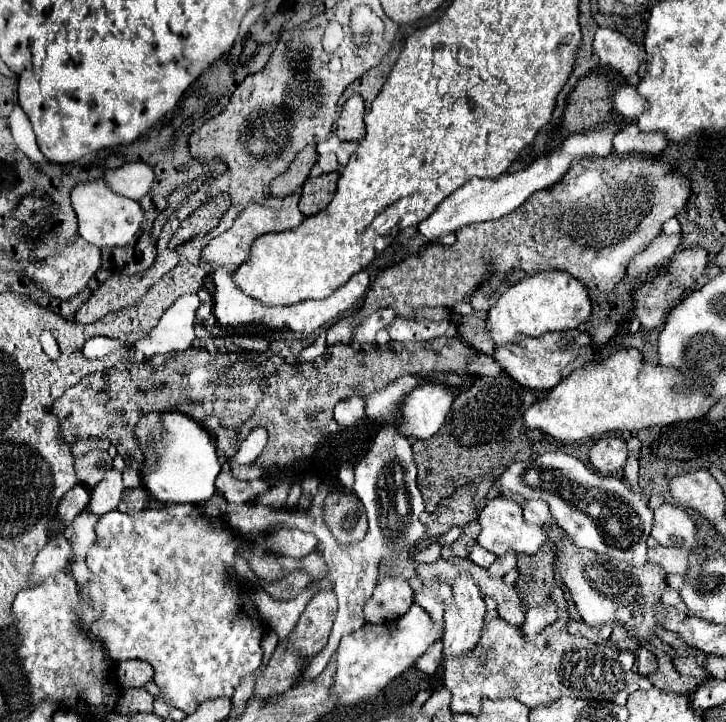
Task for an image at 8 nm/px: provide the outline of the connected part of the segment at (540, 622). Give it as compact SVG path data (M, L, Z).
M551 601L551 605L545 607L531 607L525 613L525 621L521 625L521 633L529 639L535 639L547 625L551 625L559 617L559 605Z

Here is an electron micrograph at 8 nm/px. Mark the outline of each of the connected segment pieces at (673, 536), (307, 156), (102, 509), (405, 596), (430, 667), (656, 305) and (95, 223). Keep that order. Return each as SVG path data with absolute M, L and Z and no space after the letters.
M663 503L655 509L651 537L655 537L661 545L693 549L697 545L697 527L685 509Z
M313 143L305 145L305 149L301 149L297 157L291 161L289 169L271 181L271 195L285 197L295 193L305 183L311 167L315 165L315 159L317 159L315 145Z
M111 469L107 471L107 475L103 477L103 481L91 491L91 501L87 505L87 511L91 511L93 515L101 517L113 509L117 509L117 503L123 497L123 479L121 473Z
M385 577L365 605L367 623L385 623L405 615L413 603L413 589L403 577Z
M435 641L419 659L417 659L417 669L423 673L435 673L437 667L441 665L441 649L443 649L443 641Z
M685 249L685 251L679 251L675 253L675 257L671 259L669 267L665 273L657 275L655 279L649 279L643 287L639 287L633 295L635 299L635 307L637 307L637 315L639 315L639 321L641 321L641 327L643 329L655 329L663 323L665 315L669 313L669 309L685 295L685 291L703 275L705 267L709 263L709 255L705 249Z
M103 179L79 183L71 193L71 203L79 219L79 235L95 247L123 247L137 233L143 221L143 209L137 201L113 193Z

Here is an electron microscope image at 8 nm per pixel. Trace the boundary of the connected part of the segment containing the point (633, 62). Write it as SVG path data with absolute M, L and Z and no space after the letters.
M609 27L597 29L595 39L593 39L593 49L599 55L603 65L617 69L623 77L637 73L643 61L641 49L633 41L629 41L625 35Z

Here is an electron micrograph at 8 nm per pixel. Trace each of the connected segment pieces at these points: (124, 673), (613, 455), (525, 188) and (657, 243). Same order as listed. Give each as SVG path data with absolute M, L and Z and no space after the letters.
M123 661L117 665L117 681L123 689L143 687L153 681L153 667L147 661Z
M603 437L591 447L589 457L591 457L591 465L599 473L613 475L623 467L623 463L629 457L627 443L621 437Z
M607 125L607 127L601 127L601 129L591 131L591 133L575 133L575 135L567 137L565 143L557 151L539 157L535 163L531 163L523 171L501 175L495 181L493 179L471 179L469 183L459 187L453 195L445 197L443 203L437 205L433 215L429 215L425 221L419 223L419 227L417 227L419 235L433 243L447 233L457 231L463 225L471 225L471 223L479 223L479 221L491 221L491 219L499 219L503 215L509 215L519 205L523 205L527 201L527 197L531 197L535 191L555 185L569 171L573 161L583 159L583 157L607 157L613 149L611 141L613 141L615 133L617 133L615 125Z
M663 233L657 235L645 251L635 255L635 259L627 267L627 275L637 277L637 275L647 273L649 269L661 267L663 263L667 263L671 259L671 255L677 251L679 243L681 243L681 235L673 235L673 237L663 235Z

